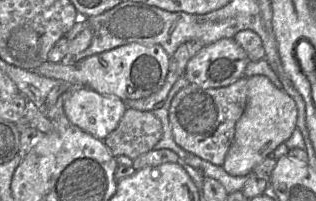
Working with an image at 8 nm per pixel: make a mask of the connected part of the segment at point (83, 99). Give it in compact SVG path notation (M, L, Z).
M70 87L63 102L68 120L100 140L117 127L126 108L117 96L100 94L89 87Z

